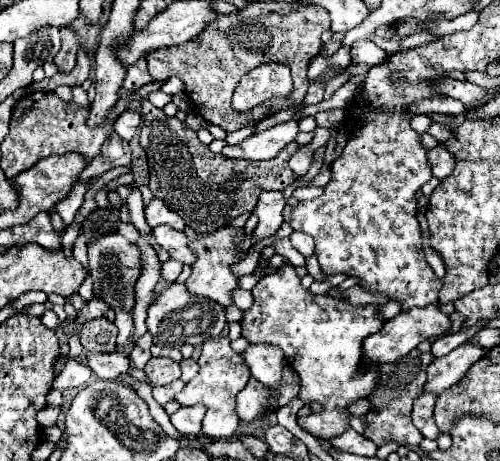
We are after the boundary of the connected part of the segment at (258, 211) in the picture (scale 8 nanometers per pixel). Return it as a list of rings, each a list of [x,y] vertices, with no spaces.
[[[262,192],[258,198],[258,204],[250,212],[252,216],[258,218],[258,224],[252,232],[252,240],[260,242],[266,238],[272,238],[280,224],[282,224],[282,210],[286,206],[286,200],[280,192]]]

